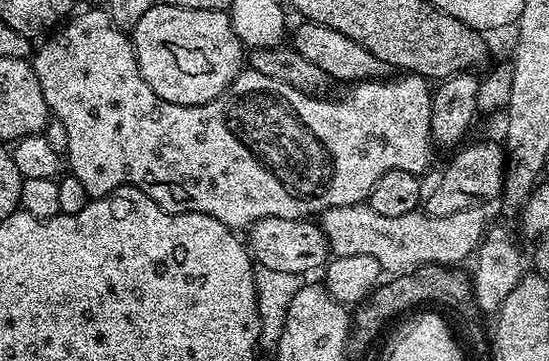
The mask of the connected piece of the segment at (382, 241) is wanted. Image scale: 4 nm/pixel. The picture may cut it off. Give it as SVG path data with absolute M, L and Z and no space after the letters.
M366 204L335 206L322 215L328 249L337 258L374 256L385 275L409 274L420 266L456 266L473 257L486 229L483 209L471 206L454 216L430 216L423 212L406 216L381 216Z

